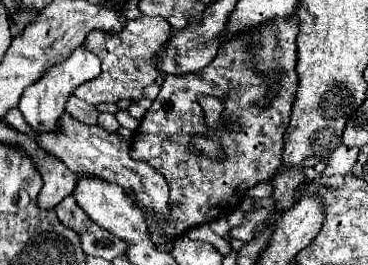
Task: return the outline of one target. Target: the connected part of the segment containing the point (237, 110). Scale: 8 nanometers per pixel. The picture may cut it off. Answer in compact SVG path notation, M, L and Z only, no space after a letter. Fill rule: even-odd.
M276 20L254 32L244 32L224 42L218 48L216 58L202 70L192 74L166 74L160 86L158 98L152 102L140 126L132 134L132 160L140 160L156 168L168 182L170 188L170 218L158 220L150 212L144 216L150 232L174 238L182 236L194 226L208 224L216 218L232 214L242 200L242 196L258 182L272 178L274 170L282 164L284 132L288 128L292 100L296 94L296 36L298 20ZM268 88L278 90L278 98L270 102L270 108L258 108L256 102L268 92ZM198 94L212 94L226 100L224 114L238 122L242 128L238 132L220 132L212 136L212 130L204 122L204 112L198 104ZM204 134L224 140L226 160L212 162L202 152L198 156L190 154L190 136Z

